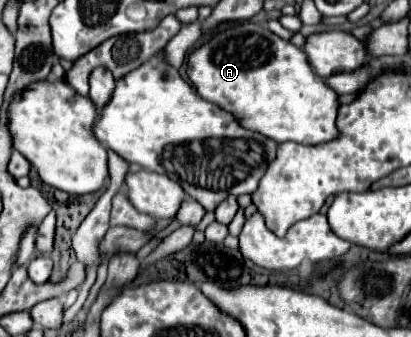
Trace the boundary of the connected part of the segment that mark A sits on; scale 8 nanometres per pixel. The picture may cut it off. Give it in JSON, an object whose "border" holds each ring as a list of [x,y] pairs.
{"border":[[[252,21],[234,23],[214,33],[210,41],[194,49],[188,55],[188,79],[192,81],[196,93],[202,99],[216,103],[224,111],[232,113],[240,121],[240,125],[264,137],[270,137],[276,143],[294,141],[302,145],[318,145],[322,141],[330,141],[338,137],[338,129],[336,129],[338,95],[324,83],[324,79],[316,77],[302,49],[276,37],[266,27],[256,25]]]}

